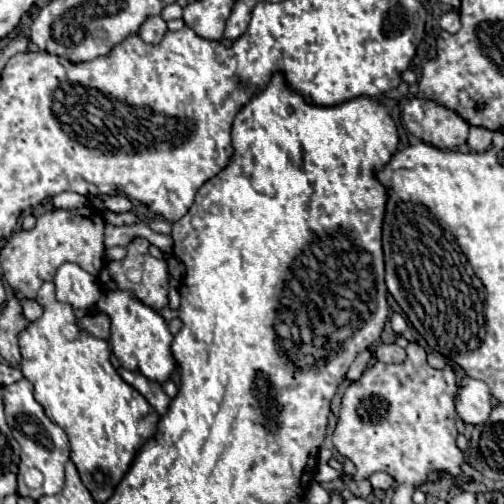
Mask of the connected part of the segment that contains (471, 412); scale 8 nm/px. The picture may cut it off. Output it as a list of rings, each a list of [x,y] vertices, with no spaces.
[[[465,377],[459,387],[455,405],[457,405],[457,413],[465,423],[469,425],[485,423],[485,419],[489,419],[489,413],[491,413],[489,387],[479,379]]]

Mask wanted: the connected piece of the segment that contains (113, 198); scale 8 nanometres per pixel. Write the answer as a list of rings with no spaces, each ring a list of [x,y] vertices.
[[[107,195],[103,197],[103,203],[109,211],[115,211],[115,213],[131,211],[131,201],[125,195]]]

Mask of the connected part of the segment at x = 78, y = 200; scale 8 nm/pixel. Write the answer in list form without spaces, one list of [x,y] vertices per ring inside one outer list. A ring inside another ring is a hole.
[[[65,191],[65,193],[59,193],[53,197],[53,205],[61,207],[61,209],[79,209],[79,207],[85,207],[87,203],[89,203],[89,199],[85,195],[71,193],[71,191]]]

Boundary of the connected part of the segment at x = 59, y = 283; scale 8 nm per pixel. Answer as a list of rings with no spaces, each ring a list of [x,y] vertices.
[[[65,263],[55,273],[55,299],[61,303],[69,303],[73,309],[95,309],[97,299],[101,297],[101,289],[95,275],[89,275],[75,263]]]

